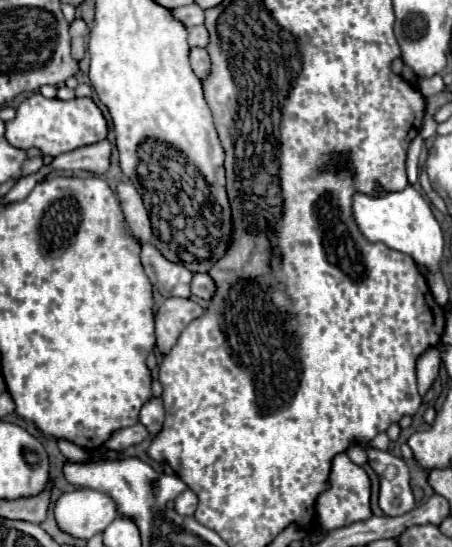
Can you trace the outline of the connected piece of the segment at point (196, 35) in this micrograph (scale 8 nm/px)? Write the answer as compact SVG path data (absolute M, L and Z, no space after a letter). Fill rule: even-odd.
M198 25L198 27L190 27L188 29L188 43L190 47L202 47L206 49L208 47L208 31L204 25Z

